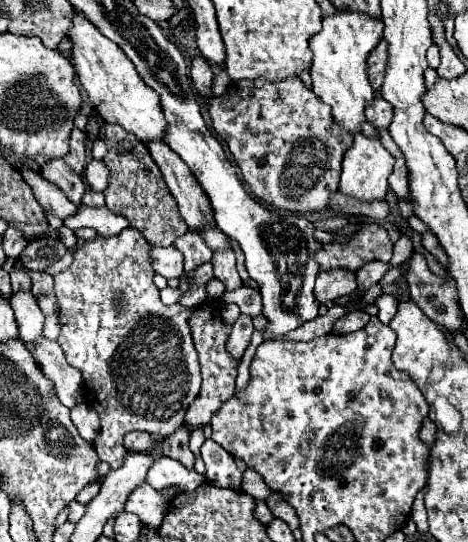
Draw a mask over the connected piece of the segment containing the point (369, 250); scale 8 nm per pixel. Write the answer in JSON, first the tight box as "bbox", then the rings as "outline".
{"bbox":[316,222,392,272],"outline":[[[364,222],[362,228],[348,240],[348,242],[328,242],[322,244],[322,248],[316,252],[316,262],[320,264],[320,272],[328,272],[328,270],[348,270],[348,272],[356,272],[362,268],[362,264],[370,262],[370,260],[380,260],[380,262],[390,262],[392,258],[392,242],[386,234],[386,230],[376,224],[376,222]]]}

